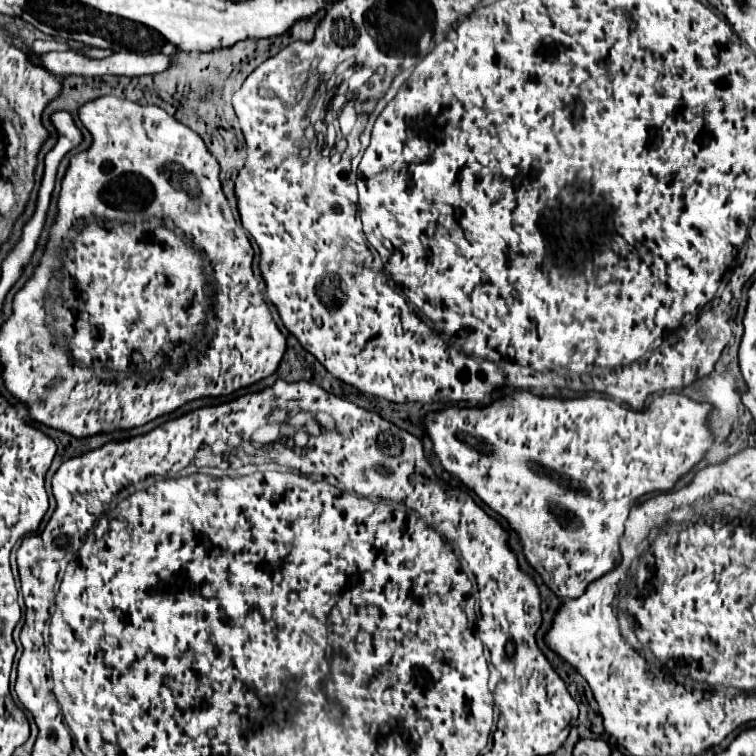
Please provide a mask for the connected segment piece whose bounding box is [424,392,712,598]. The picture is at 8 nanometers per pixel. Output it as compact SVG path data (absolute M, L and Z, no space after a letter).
M514 392L512 396L504 396L502 400L486 406L486 408L444 408L436 414L428 414L424 420L426 432L430 434L434 442L434 452L440 458L440 464L444 470L448 470L452 476L460 478L470 490L474 490L492 510L502 514L510 526L520 534L524 554L528 562L534 566L534 570L542 576L542 580L548 584L548 588L560 596L560 598L578 598L590 582L600 578L602 574L610 572L620 562L620 550L618 540L624 532L624 522L628 518L630 506L648 492L666 492L670 490L680 476L684 476L694 464L698 464L706 450L712 446L710 430L706 426L706 416L710 412L708 404L694 402L686 398L684 394L666 394L658 396L646 407L646 410L632 410L628 406L622 406L614 400L610 400L597 392L586 392L574 400L558 400L558 398L540 398L530 392Z

